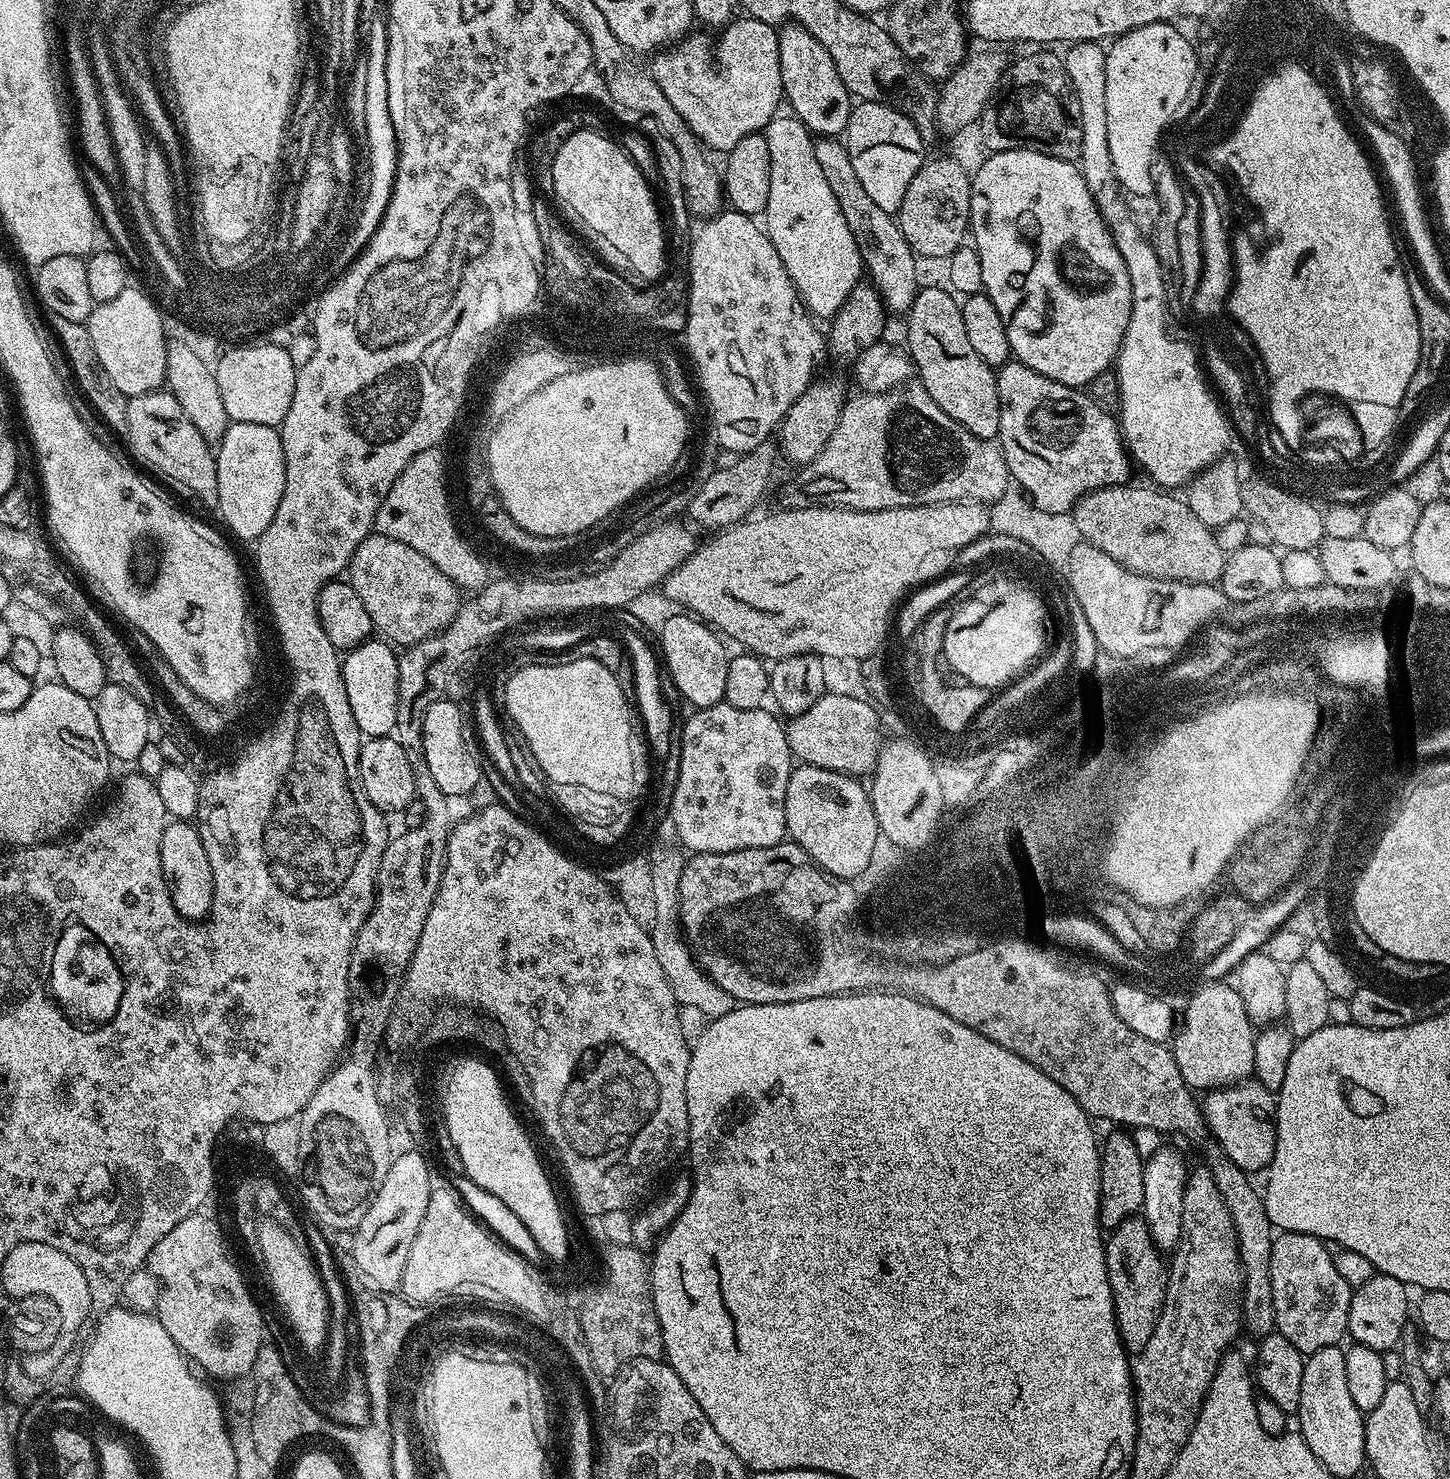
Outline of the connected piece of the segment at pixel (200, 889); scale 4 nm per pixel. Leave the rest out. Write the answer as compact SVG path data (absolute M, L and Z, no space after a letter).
M169 819L162 830L160 857L162 874L170 898L174 902L174 910L178 910L178 914L184 920L199 922L205 919L212 909L214 874L210 848L200 836L200 828L186 820Z

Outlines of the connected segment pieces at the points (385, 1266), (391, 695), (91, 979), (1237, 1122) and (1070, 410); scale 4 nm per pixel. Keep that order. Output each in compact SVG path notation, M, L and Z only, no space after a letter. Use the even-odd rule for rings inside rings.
M402 1151L393 1159L374 1202L362 1218L362 1222L354 1230L354 1250L356 1268L379 1291L397 1291L400 1286L402 1272L406 1266L406 1257L413 1245L414 1235L422 1224L422 1217L429 1205L434 1182L430 1180L427 1157Z
M369 638L353 648L342 660L346 698L354 710L354 722L365 736L390 736L395 733L398 711L398 660L393 645L380 638Z
M71 924L59 932L51 944L49 953L48 976L40 980L42 994L48 996L48 1004L56 1006L62 1016L86 1016L86 1028L90 1024L106 1024L113 1022L121 1011L122 990L126 986L124 972L120 972L120 964L96 944L96 936ZM56 976L56 980L52 980ZM108 976L108 980L104 980Z
M1255 1082L1214 1088L1202 1100L1204 1123L1211 1139L1220 1143L1219 1151L1233 1160L1243 1172L1263 1173L1271 1164L1276 1149L1276 1096Z
M1009 362L996 372L1000 399L998 447L1003 452L1011 479L1030 497L1041 512L1071 513L1076 504L1099 488L1127 484L1134 464L1124 447L1117 417L1092 400L1087 391L1054 382L1019 362Z

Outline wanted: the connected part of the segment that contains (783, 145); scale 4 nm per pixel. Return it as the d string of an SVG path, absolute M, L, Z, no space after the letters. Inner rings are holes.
M777 114L772 117L772 123L762 129L762 135L770 146L770 198L762 213L768 237L774 250L778 250L778 258L782 258L782 266L800 299L804 301L805 308L813 317L831 318L840 311L849 294L862 280L862 265L854 235L851 234L846 219L842 216L842 209L822 174L815 157L814 136L808 127L792 114Z

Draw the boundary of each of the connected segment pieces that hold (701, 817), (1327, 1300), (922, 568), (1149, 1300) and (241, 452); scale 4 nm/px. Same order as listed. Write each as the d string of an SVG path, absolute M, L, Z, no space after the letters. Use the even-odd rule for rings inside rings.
M723 702L709 708L697 708L691 714L692 717L684 724L684 729L679 729L678 743L680 746L680 765L678 766L678 786L674 786L674 798L672 799L672 815L670 824L676 827L676 836L689 848L689 853L702 852L733 852L734 850L746 850L747 848L765 848L781 843L785 839L788 827L786 826L786 786L790 782L790 774L794 767L794 757L788 745L788 733L779 715L771 716L764 712L763 707L754 710L738 710L738 706L730 706Z
M1280 1232L1272 1242L1272 1257L1270 1258L1270 1286L1274 1290L1274 1314L1276 1315L1275 1331L1284 1336L1299 1352L1311 1354L1322 1350L1326 1346L1337 1346L1341 1343L1340 1339L1348 1336L1348 1315L1350 1314L1350 1298L1354 1289L1338 1274L1338 1269L1334 1267L1332 1261L1333 1253L1328 1252L1329 1245L1325 1241L1318 1239L1317 1236L1302 1234L1301 1232Z
M948 501L945 504L914 505L911 508L870 510L839 507L795 507L788 506L785 512L772 512L769 516L747 518L732 527L723 529L706 546L701 545L690 559L678 570L672 571L662 583L660 590L672 602L680 604L708 623L717 633L723 634L729 641L737 640L741 649L751 655L775 662L791 656L817 656L820 652L838 656L864 656L872 653L884 636L885 627L897 617L898 609L906 597L917 586L931 584L939 580L957 563L963 548L976 540L989 535L989 509L983 503Z
M1135 1216L1114 1228L1105 1239L1107 1278L1115 1302L1116 1325L1120 1340L1129 1355L1137 1356L1154 1334L1154 1327L1164 1309L1168 1290L1168 1268L1162 1264L1162 1254L1150 1238L1143 1217Z
M229 423L216 450L218 513L240 538L255 541L277 513L285 490L285 454L276 428L261 423Z

